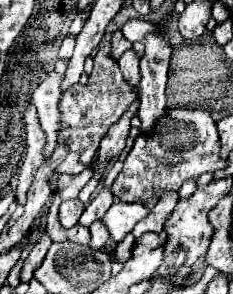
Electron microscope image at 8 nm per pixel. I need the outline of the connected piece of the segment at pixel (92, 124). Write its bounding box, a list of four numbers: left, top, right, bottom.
[59,42,137,166]

